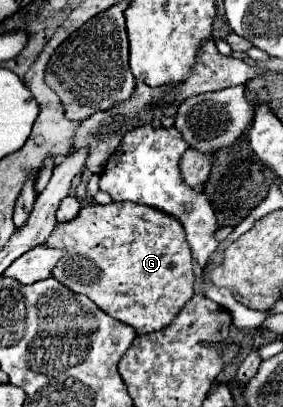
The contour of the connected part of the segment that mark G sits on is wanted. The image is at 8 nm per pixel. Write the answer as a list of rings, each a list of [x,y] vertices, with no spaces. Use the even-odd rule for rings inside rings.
[[[127,202],[83,206],[73,220],[55,226],[45,246],[65,252],[63,260],[59,260],[51,272],[55,280],[77,294],[85,294],[105,314],[133,326],[137,334],[165,328],[193,296],[193,258],[185,238],[185,230],[179,220],[155,208]]]

